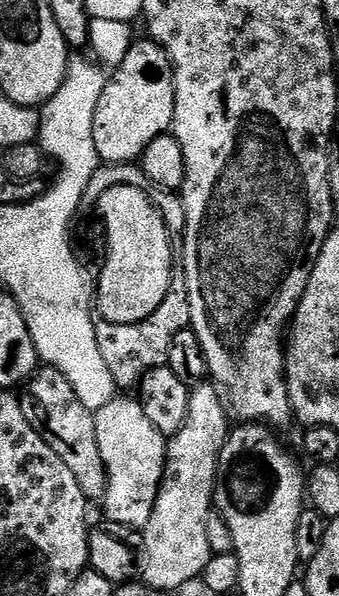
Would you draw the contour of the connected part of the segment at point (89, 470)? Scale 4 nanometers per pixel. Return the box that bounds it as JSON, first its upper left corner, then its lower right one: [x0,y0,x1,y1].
[19,365,108,501]

